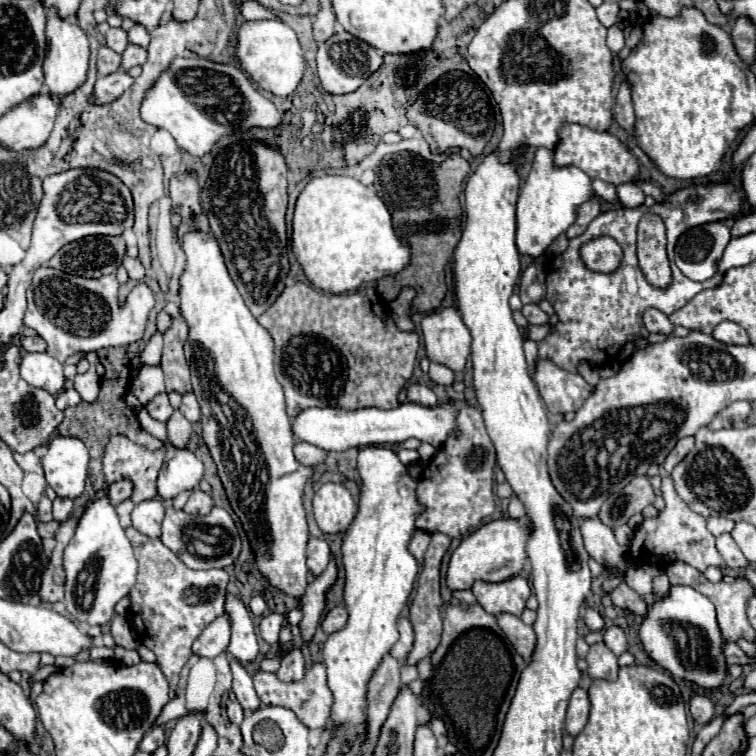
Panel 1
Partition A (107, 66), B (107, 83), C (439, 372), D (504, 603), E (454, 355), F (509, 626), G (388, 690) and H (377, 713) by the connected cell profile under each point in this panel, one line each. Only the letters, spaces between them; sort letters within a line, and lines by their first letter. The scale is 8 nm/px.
A
B
C
D
E
F
G H

